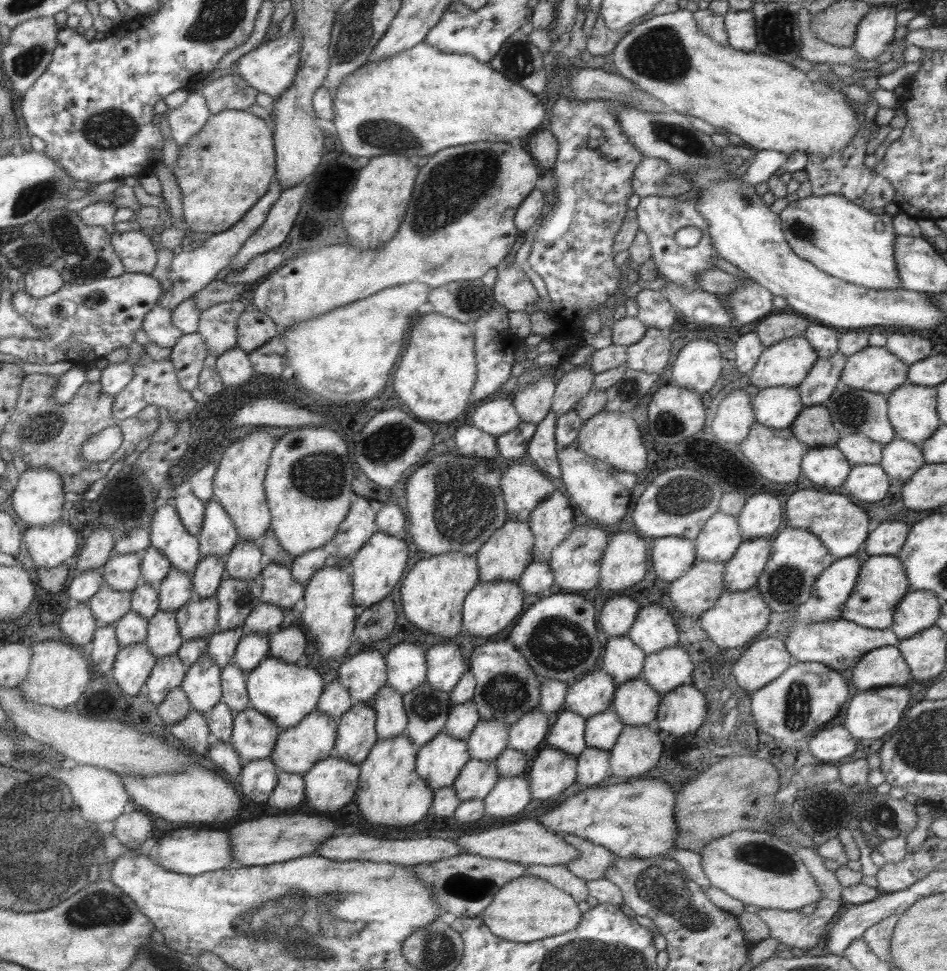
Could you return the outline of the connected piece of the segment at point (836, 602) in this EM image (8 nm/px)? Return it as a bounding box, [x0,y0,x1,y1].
[794,556,863,623]

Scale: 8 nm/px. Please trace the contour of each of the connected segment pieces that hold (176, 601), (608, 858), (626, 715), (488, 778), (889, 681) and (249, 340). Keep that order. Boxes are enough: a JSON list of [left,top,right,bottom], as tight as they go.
[[159,567,195,612],[561,834,618,881],[612,677,662,726],[453,758,499,802],[852,646,913,690],[237,307,279,354]]

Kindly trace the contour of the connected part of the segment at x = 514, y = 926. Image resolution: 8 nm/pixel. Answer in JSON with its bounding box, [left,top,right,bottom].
[480,874,583,943]

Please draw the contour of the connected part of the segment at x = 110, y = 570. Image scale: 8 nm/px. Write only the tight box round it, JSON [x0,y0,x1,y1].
[104,553,142,592]

